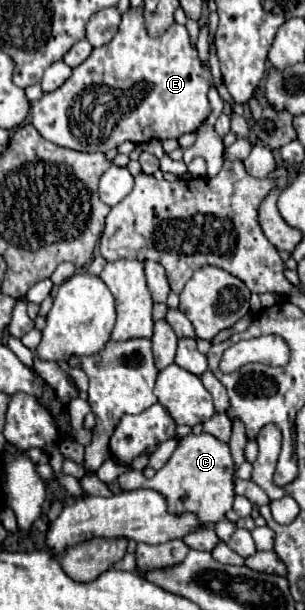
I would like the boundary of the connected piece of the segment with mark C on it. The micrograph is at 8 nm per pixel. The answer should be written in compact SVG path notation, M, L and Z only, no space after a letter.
M188 434L178 440L176 450L170 460L156 472L154 478L144 478L138 470L128 470L118 476L118 486L122 490L152 488L166 496L170 512L194 512L198 514L202 526L216 524L232 508L234 500L234 460L228 442L216 440L212 434Z

